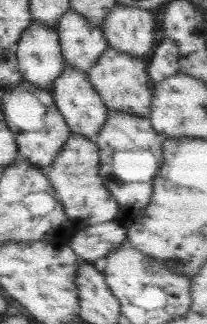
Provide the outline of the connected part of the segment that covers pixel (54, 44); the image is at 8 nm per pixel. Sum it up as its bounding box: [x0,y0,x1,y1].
[16,20,65,92]

